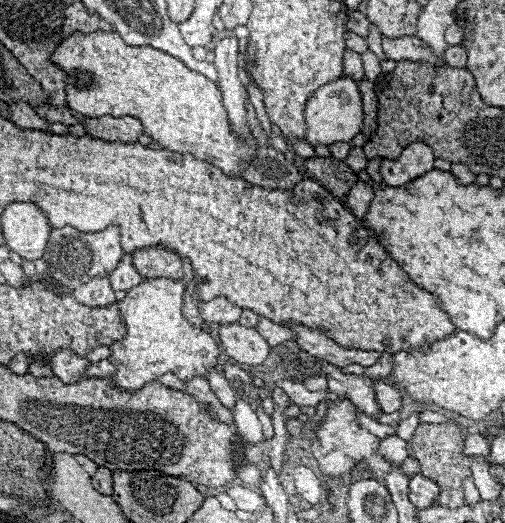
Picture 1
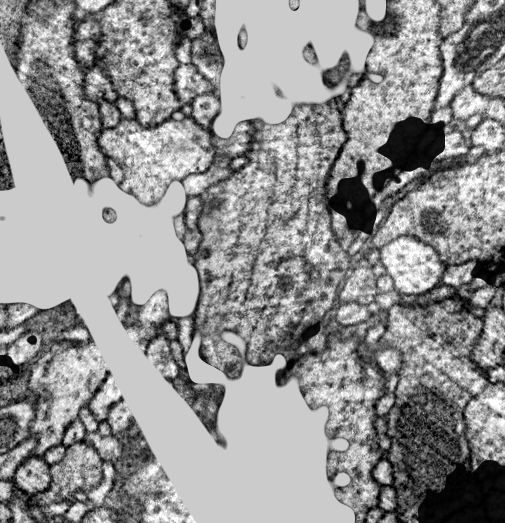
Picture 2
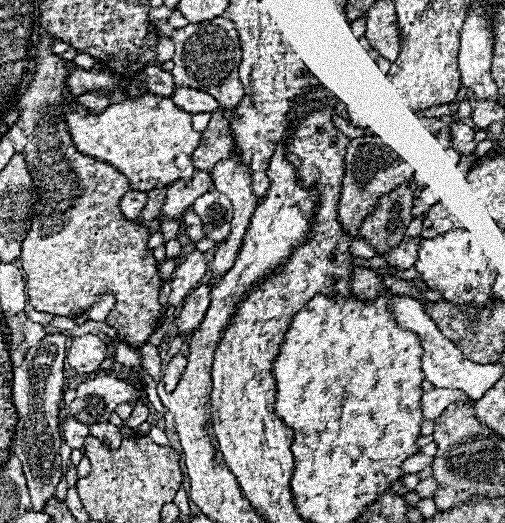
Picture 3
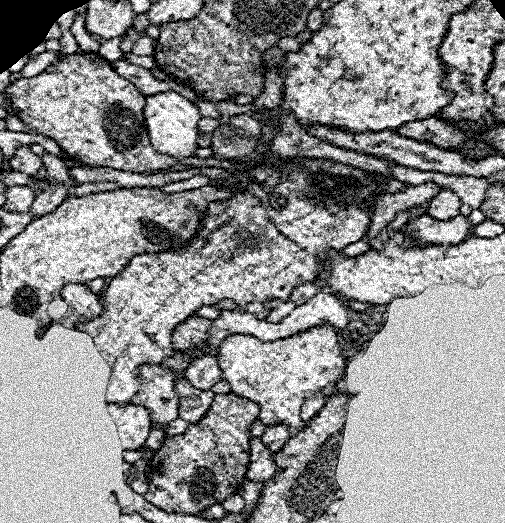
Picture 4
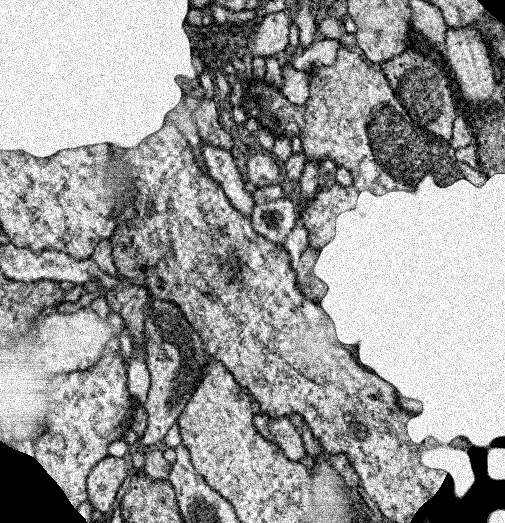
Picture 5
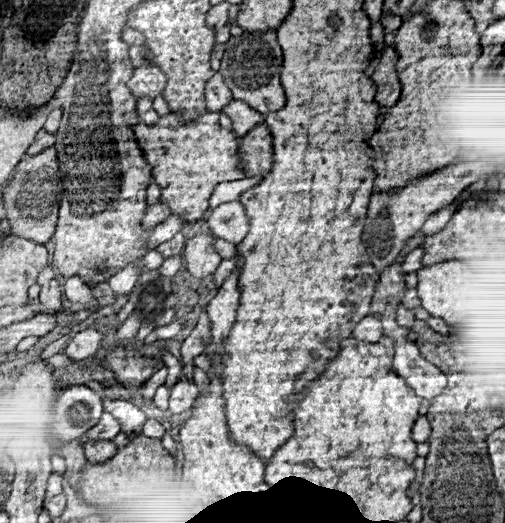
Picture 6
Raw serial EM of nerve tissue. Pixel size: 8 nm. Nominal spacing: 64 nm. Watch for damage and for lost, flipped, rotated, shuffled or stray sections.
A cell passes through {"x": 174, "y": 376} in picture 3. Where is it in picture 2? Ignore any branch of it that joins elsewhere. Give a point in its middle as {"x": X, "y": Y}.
{"x": 121, "y": 416}

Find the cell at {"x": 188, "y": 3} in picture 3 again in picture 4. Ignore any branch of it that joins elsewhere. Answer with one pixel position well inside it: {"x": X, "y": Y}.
{"x": 122, "y": 428}

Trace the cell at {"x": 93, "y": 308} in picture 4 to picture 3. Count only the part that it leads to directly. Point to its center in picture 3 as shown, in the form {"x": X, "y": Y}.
{"x": 382, "y": 34}

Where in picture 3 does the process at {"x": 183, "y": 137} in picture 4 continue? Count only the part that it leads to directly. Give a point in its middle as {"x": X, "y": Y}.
{"x": 459, "y": 266}

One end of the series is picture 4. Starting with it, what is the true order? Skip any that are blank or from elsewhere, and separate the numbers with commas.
4, 2, 1, 6, 5, 3

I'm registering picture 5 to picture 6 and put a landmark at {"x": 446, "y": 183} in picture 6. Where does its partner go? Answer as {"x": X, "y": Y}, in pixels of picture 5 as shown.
{"x": 161, "y": 405}

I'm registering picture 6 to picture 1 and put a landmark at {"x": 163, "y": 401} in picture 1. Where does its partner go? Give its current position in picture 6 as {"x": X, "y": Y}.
{"x": 130, "y": 185}

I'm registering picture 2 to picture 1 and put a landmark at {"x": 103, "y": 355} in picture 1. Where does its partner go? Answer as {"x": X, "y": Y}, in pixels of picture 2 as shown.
{"x": 122, "y": 107}

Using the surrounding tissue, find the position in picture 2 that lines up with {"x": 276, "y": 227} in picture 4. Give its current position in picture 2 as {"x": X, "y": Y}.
{"x": 264, "y": 266}

